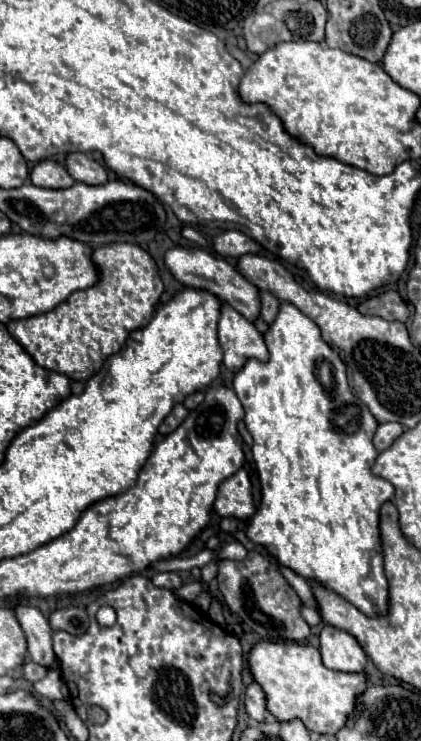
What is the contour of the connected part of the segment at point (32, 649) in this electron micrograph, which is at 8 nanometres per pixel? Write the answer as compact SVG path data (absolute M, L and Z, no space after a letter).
M16 606L14 612L28 640L30 660L44 668L52 668L56 656L52 650L52 628L48 620L34 606Z

